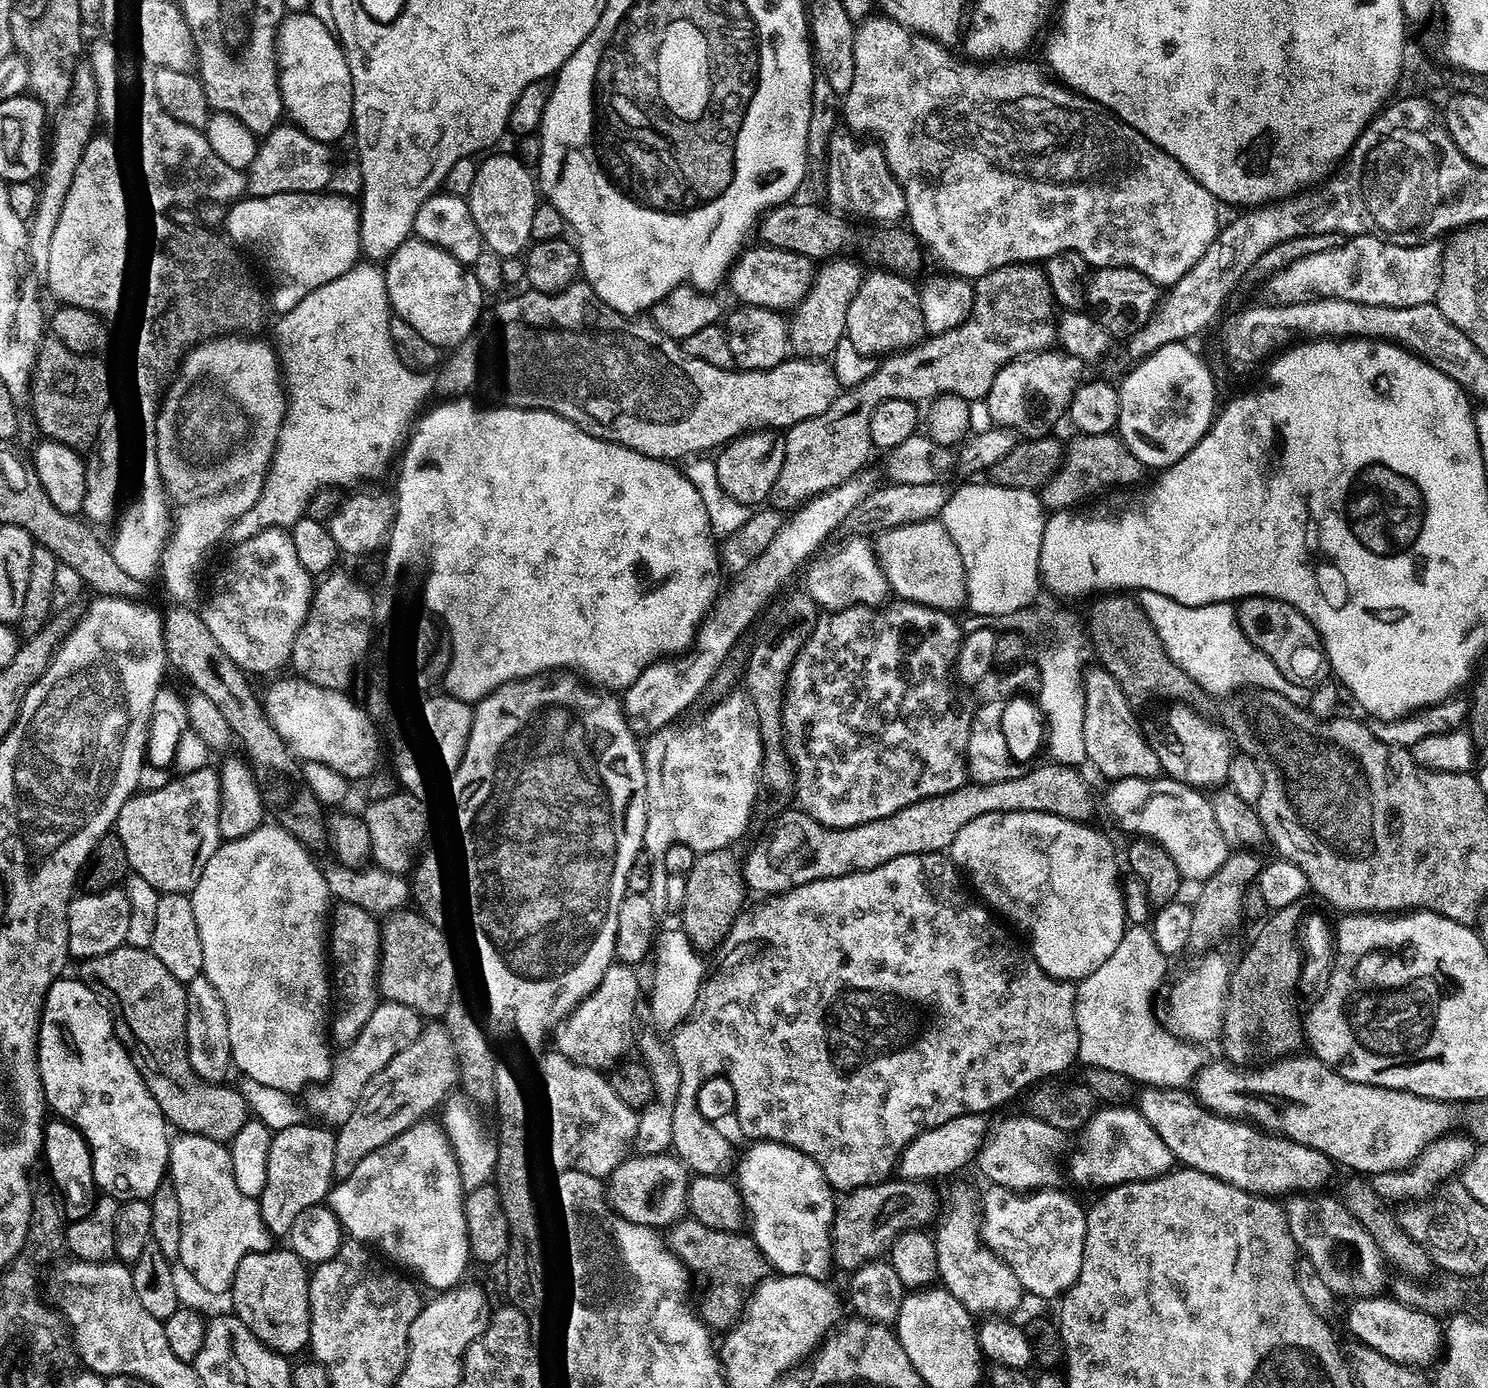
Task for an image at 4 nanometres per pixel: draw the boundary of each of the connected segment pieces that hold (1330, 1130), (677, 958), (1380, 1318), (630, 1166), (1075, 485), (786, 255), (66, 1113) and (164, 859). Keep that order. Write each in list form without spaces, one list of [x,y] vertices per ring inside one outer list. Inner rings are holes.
[[[1293,1054],[1287,1058],[1281,1058],[1267,1066],[1257,1067],[1255,1070],[1241,1070],[1231,1063],[1223,1063],[1224,1064],[1205,1063],[1204,1067],[1196,1074],[1194,1081],[1195,1095],[1198,1097],[1200,1104],[1212,1104],[1209,1112],[1214,1108],[1220,1108],[1220,1116],[1224,1112],[1248,1112],[1248,1115],[1244,1118],[1245,1121],[1249,1116],[1256,1116],[1252,1124],[1256,1125],[1258,1121],[1264,1120],[1264,1126],[1266,1124],[1272,1124],[1272,1134],[1274,1134],[1278,1128],[1288,1128],[1288,1132],[1292,1132],[1292,1138],[1296,1136],[1294,1143],[1299,1144],[1301,1140],[1304,1140],[1302,1146],[1306,1146],[1307,1148],[1312,1144],[1316,1144],[1314,1148],[1316,1151],[1319,1152],[1324,1148],[1321,1152],[1322,1154],[1328,1155],[1329,1152],[1332,1152],[1328,1159],[1332,1161],[1333,1165],[1340,1167],[1341,1164],[1344,1168],[1353,1168],[1352,1172],[1356,1174],[1398,1172],[1401,1168],[1407,1168],[1408,1165],[1413,1164],[1416,1159],[1420,1157],[1422,1150],[1426,1150],[1426,1146],[1430,1146],[1430,1142],[1434,1142],[1440,1136],[1446,1135],[1449,1130],[1460,1127],[1458,1125],[1464,1123],[1466,1120],[1467,1105],[1465,1103],[1449,1102],[1447,1100],[1430,1100],[1426,1099],[1425,1096],[1415,1096],[1413,1092],[1395,1091],[1392,1088],[1378,1088],[1360,1082],[1350,1082],[1346,1078],[1339,1076],[1335,1068],[1331,1068],[1330,1065],[1324,1064],[1308,1054]]]
[[[672,928],[669,932],[661,931],[654,941],[654,960],[656,956],[656,969],[652,972],[652,1019],[653,1025],[683,1024],[695,1011],[695,1004],[699,998],[700,989],[704,987],[706,971],[701,953],[692,946],[692,936],[689,933],[679,932]]]
[[[1384,1294],[1366,1297],[1368,1304],[1360,1304],[1356,1299],[1346,1310],[1352,1314],[1352,1325],[1347,1328],[1350,1332],[1356,1328],[1359,1333],[1356,1338],[1363,1347],[1378,1350],[1378,1354],[1386,1354],[1394,1362],[1405,1366],[1421,1366],[1437,1359],[1442,1348],[1442,1324],[1436,1316],[1419,1312],[1408,1305],[1400,1304],[1395,1298],[1387,1298]]]
[[[672,1154],[629,1155],[612,1171],[606,1196],[617,1215],[657,1230],[672,1226],[685,1215],[688,1204],[689,1169]]]
[[[1119,435],[1075,437],[1077,440],[1067,445],[1064,459],[1056,469],[1052,479],[1039,489],[1038,495],[1048,510],[1072,510],[1087,496],[1100,492],[1103,488],[1112,488],[1115,484],[1136,484],[1146,475],[1144,464],[1134,458],[1133,454]],[[1077,503],[1077,504],[1076,504]]]
[[[759,246],[760,248],[749,247],[743,253],[744,264],[737,268],[732,264],[731,269],[736,272],[736,286],[730,290],[734,297],[740,292],[736,300],[741,305],[753,308],[774,308],[777,310],[791,309],[800,303],[807,296],[812,277],[814,275],[813,261],[797,252],[787,252],[781,248],[770,248]]]
[[[58,978],[50,986],[47,996],[44,998],[44,1010],[40,1013],[40,1034],[38,1037],[38,1063],[40,1065],[40,1081],[44,1087],[44,1098],[49,1109],[52,1108],[57,1117],[61,1120],[68,1121],[76,1128],[80,1129],[80,1133],[87,1140],[89,1148],[92,1149],[92,1173],[96,1179],[97,1189],[101,1193],[109,1196],[115,1196],[121,1201],[126,1200],[148,1200],[156,1191],[158,1191],[166,1180],[166,1173],[169,1171],[168,1154],[170,1151],[170,1125],[164,1119],[162,1110],[158,1106],[158,1102],[154,1102],[154,1098],[150,1094],[150,1090],[146,1086],[146,1082],[142,1078],[142,1074],[138,1074],[138,1070],[132,1061],[132,1053],[116,1037],[116,1025],[113,1021],[111,1012],[108,1011],[107,1004],[96,995],[95,992],[89,990],[84,985],[84,981],[79,978],[73,980],[64,980]]]
[[[207,766],[176,778],[169,779],[158,789],[134,794],[122,806],[114,825],[116,835],[122,838],[122,846],[126,846],[129,869],[160,894],[191,893],[200,877],[200,869],[210,862],[222,840],[217,769]]]

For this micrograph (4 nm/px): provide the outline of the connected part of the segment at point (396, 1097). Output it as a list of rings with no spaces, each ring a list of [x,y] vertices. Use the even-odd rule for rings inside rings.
[[[425,1023],[420,1036],[401,1047],[397,1055],[390,1058],[388,1065],[378,1074],[374,1074],[374,1077],[376,1077],[376,1084],[380,1084],[380,1088],[366,1088],[362,1096],[364,1104],[368,1104],[368,1100],[380,1100],[380,1108],[376,1108],[376,1112],[421,1112],[427,1117],[433,1110],[439,1109],[440,1105],[436,1100],[439,1100],[442,1105],[445,1103],[440,1099],[440,1092],[444,1092],[444,1088],[455,1089],[458,1084],[454,1042],[450,1042],[450,1034],[444,1029],[443,1023]]]

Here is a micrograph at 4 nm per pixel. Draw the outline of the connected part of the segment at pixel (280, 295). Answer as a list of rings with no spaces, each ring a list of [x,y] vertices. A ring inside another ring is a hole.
[[[332,190],[325,192],[291,192],[290,194],[270,194],[269,196],[253,196],[241,198],[227,209],[232,229],[226,232],[227,239],[233,245],[257,244],[264,252],[269,252],[276,259],[276,264],[288,275],[292,284],[284,284],[273,296],[270,296],[270,308],[276,314],[294,310],[302,298],[319,287],[335,280],[343,281],[344,275],[356,268],[362,256],[360,242],[360,218],[357,205],[352,205],[348,196],[335,196]]]

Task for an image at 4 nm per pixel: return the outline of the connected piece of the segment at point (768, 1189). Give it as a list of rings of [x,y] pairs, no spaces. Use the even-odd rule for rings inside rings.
[[[785,1144],[782,1148],[758,1148],[748,1156],[748,1160],[740,1160],[744,1163],[744,1189],[740,1192],[748,1192],[748,1201],[744,1204],[752,1204],[750,1212],[756,1212],[756,1223],[750,1226],[750,1232],[760,1232],[760,1242],[764,1248],[768,1248],[767,1260],[772,1256],[768,1264],[776,1260],[772,1268],[780,1264],[775,1270],[788,1268],[786,1276],[809,1276],[815,1280],[824,1280],[827,1277],[828,1267],[833,1267],[832,1258],[832,1219],[836,1216],[835,1201],[832,1200],[834,1189],[824,1177],[824,1171],[813,1162],[806,1154],[802,1154],[797,1148],[791,1148]]]

